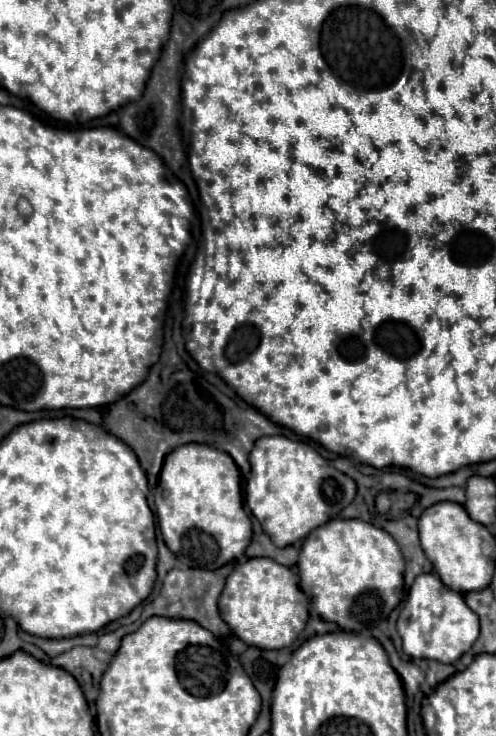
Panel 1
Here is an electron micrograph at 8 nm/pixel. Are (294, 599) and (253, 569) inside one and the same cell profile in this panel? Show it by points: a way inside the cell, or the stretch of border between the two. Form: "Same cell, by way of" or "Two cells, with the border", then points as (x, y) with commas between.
Same cell, by way of (282, 587), (260, 588)

